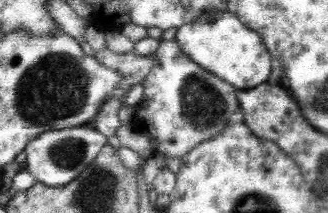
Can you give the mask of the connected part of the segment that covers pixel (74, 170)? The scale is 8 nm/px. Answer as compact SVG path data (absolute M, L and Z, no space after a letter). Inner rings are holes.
M75 126L59 131L43 132L26 145L24 151L27 169L35 180L48 187L62 187L75 180L85 169L88 169L95 156L102 151L107 137L95 128Z

